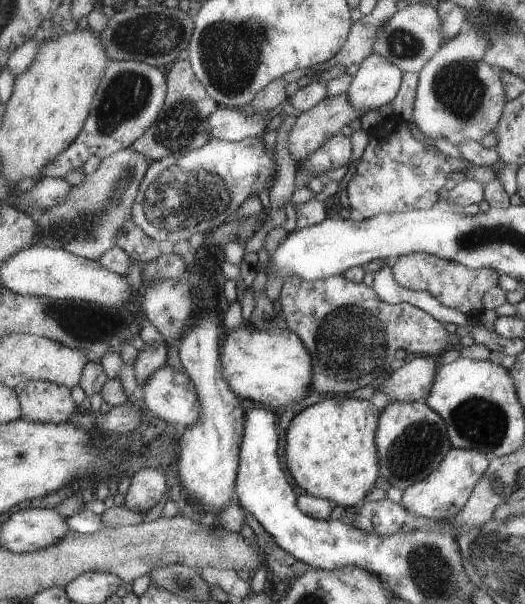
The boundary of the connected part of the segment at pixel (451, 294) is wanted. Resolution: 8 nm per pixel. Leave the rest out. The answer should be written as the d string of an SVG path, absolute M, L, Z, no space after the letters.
M423 251L408 253L394 260L391 277L404 289L428 292L439 304L466 316L478 315L483 311L481 299L491 287L497 285L500 274L488 268L468 269L459 263L440 259Z

